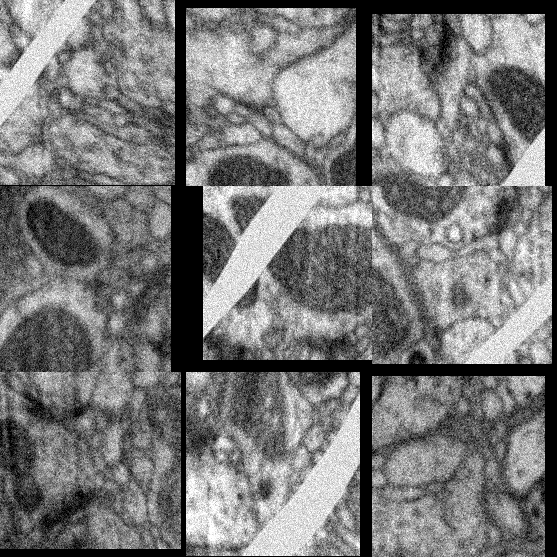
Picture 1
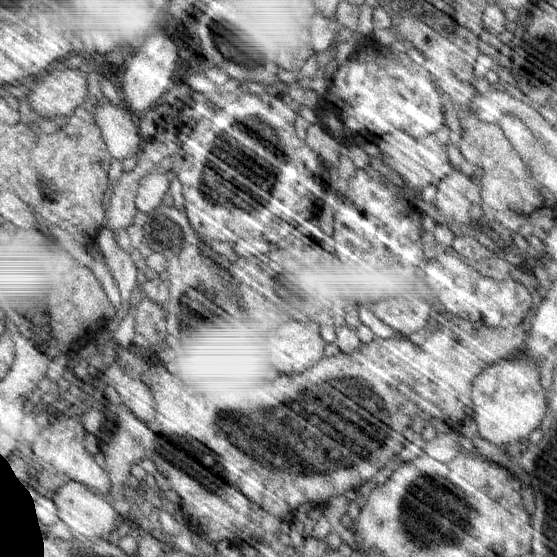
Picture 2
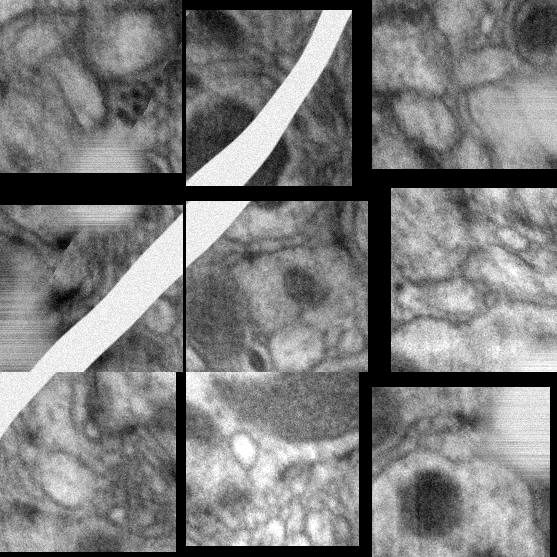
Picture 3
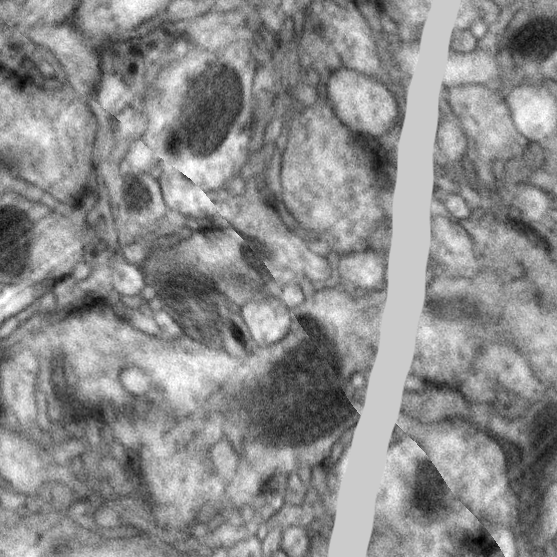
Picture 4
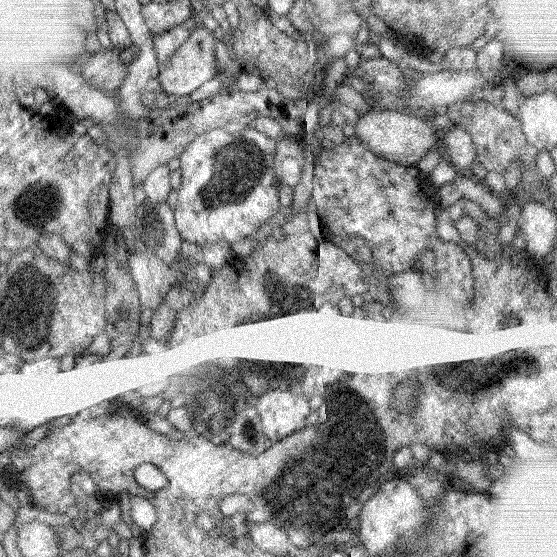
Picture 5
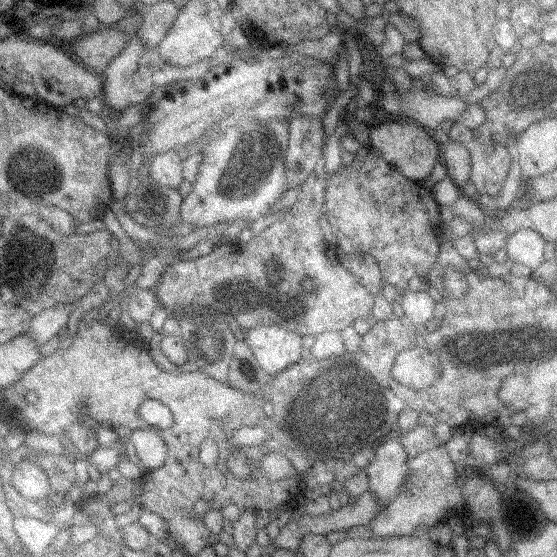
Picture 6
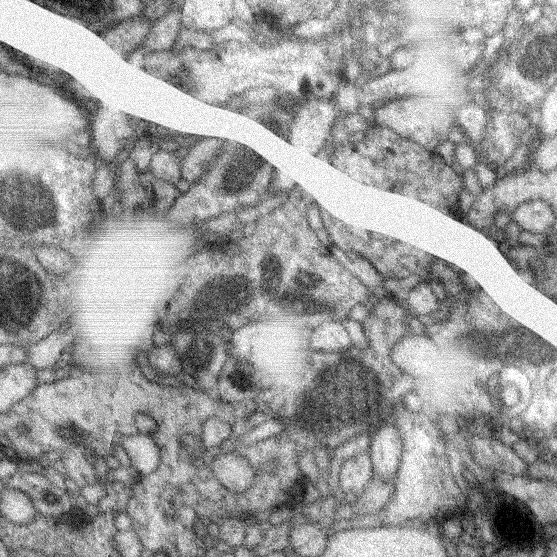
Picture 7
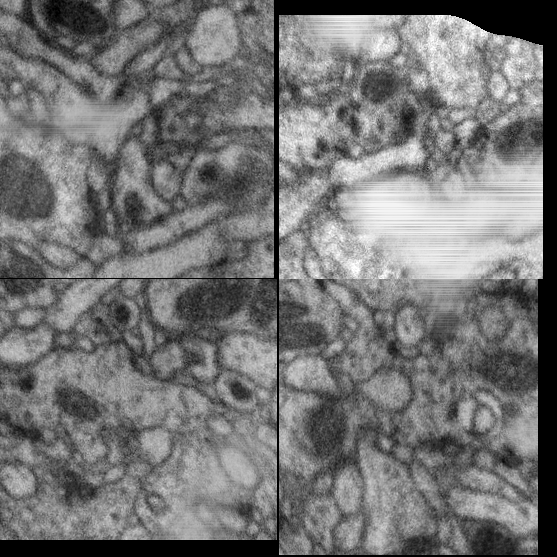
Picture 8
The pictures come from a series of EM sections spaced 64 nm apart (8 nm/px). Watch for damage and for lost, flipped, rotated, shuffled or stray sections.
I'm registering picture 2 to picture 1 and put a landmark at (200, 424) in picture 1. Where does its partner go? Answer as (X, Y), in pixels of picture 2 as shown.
(365, 23)

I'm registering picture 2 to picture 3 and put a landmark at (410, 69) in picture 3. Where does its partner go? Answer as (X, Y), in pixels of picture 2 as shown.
(398, 109)

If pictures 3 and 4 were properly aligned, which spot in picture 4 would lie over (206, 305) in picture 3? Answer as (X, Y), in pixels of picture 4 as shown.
(172, 274)

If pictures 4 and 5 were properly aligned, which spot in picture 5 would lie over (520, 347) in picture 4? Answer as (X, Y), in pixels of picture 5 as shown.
(511, 411)

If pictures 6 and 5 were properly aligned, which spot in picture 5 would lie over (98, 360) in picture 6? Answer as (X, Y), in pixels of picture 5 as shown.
(101, 432)

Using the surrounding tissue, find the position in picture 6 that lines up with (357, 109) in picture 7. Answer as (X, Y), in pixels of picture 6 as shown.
(353, 128)

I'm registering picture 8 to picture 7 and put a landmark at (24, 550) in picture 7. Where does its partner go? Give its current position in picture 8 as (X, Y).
(28, 527)

